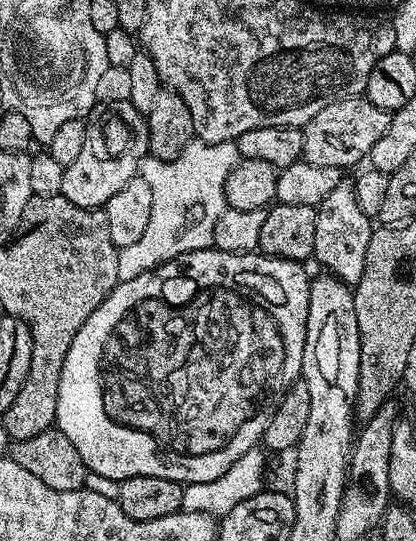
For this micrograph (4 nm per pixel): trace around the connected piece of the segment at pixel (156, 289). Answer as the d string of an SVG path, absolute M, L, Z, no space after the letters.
M208 248L205 250L194 250L188 254L181 255L180 258L173 258L169 262L161 262L157 268L153 268L149 272L145 272L141 276L133 276L133 280L125 280L120 282L118 286L113 288L113 292L109 292L109 296L98 308L93 312L93 316L89 316L89 320L85 320L85 324L81 324L81 328L77 332L77 336L73 336L73 344L69 344L69 352L65 356L63 361L63 367L61 368L61 384L57 388L57 412L55 413L55 426L62 432L65 436L69 436L69 440L73 440L73 444L77 448L77 452L81 452L81 460L86 464L88 471L93 473L99 473L101 476L109 477L115 482L123 482L127 478L132 478L133 476L161 476L165 480L173 480L174 482L181 482L184 484L192 482L203 482L203 481L213 481L217 480L217 476L221 476L223 473L230 468L234 462L241 460L241 456L245 456L245 452L256 449L260 445L263 433L265 432L266 426L263 422L251 422L251 414L254 411L254 405L257 404L257 400L260 399L261 390L265 388L266 382L270 379L272 374L275 374L275 370L279 369L280 361L280 347L279 338L276 338L274 327L271 326L270 319L263 316L263 322L261 320L251 320L247 316L243 316L243 320L237 316L235 318L235 324L233 324L233 310L235 308L229 308L229 310L223 310L221 314L221 308L201 308L197 306L199 298L201 296L194 296L195 290L209 290L209 284L227 284L231 283L233 272L236 270L262 270L262 271L279 271L279 266L289 266L289 270L292 272L301 272L305 269L304 263L294 262L293 260L285 260L284 258L271 258L268 254L262 252L252 252L250 254L230 254L224 250L217 250L214 248Z

